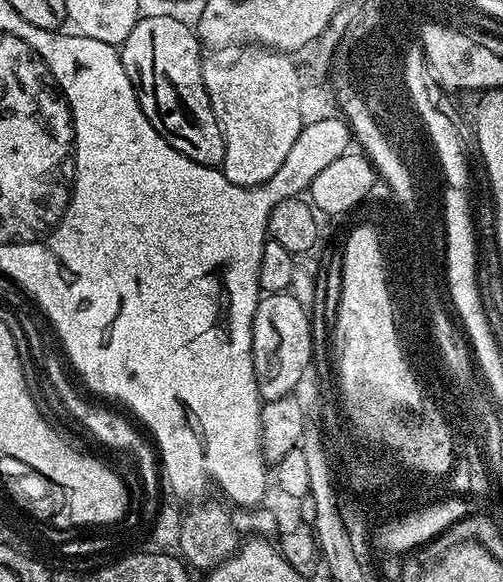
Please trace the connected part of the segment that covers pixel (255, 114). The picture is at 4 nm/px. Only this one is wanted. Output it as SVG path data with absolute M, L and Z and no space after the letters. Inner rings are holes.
M247 45L238 52L232 63L204 62L203 80L213 105L213 113L225 137L225 157L221 170L233 185L242 187L261 187L281 169L289 149L293 149L293 137L298 133L283 133L281 117L285 105L281 100L297 95L295 76L291 65L296 60L282 51Z

